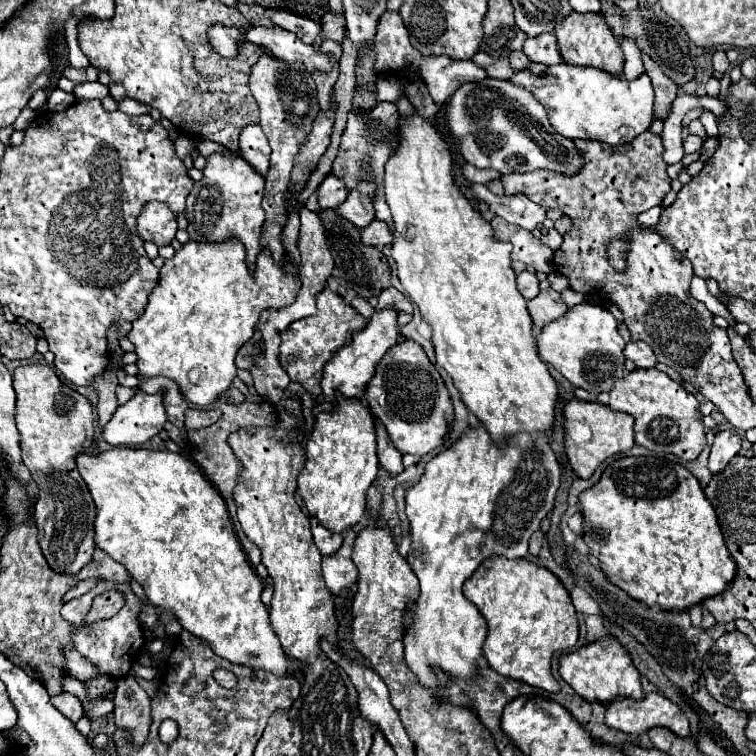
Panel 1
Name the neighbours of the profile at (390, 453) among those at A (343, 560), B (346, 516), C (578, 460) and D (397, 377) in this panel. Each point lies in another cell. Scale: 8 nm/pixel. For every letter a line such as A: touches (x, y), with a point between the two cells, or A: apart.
A: apart
B: touches (375, 441)
C: apart
D: touches (388, 435)

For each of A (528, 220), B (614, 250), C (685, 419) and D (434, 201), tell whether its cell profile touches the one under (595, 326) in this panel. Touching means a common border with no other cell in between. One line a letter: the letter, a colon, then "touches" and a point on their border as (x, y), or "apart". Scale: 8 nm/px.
A: apart
B: apart
C: touches (614, 381)
D: touches (538, 352)

